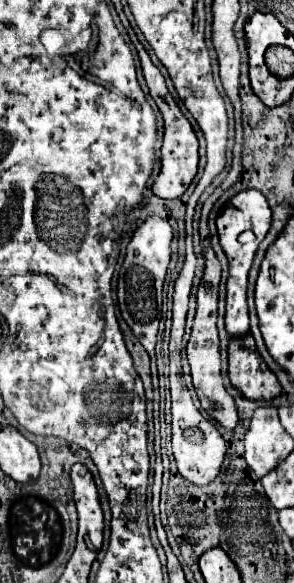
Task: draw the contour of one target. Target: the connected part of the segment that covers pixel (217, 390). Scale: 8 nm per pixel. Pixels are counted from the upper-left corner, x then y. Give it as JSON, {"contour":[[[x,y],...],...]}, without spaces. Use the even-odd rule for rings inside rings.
{"contour":[[[207,244],[203,248],[205,256],[205,274],[199,284],[197,292],[197,314],[193,320],[191,328],[191,338],[187,342],[187,358],[191,364],[191,376],[193,376],[193,386],[197,390],[197,396],[201,400],[201,408],[215,418],[223,428],[233,430],[239,422],[237,418],[237,408],[233,398],[227,394],[223,380],[221,380],[221,358],[219,358],[219,336],[217,336],[217,298],[219,298],[219,280],[221,280],[221,264],[211,248]]]}

